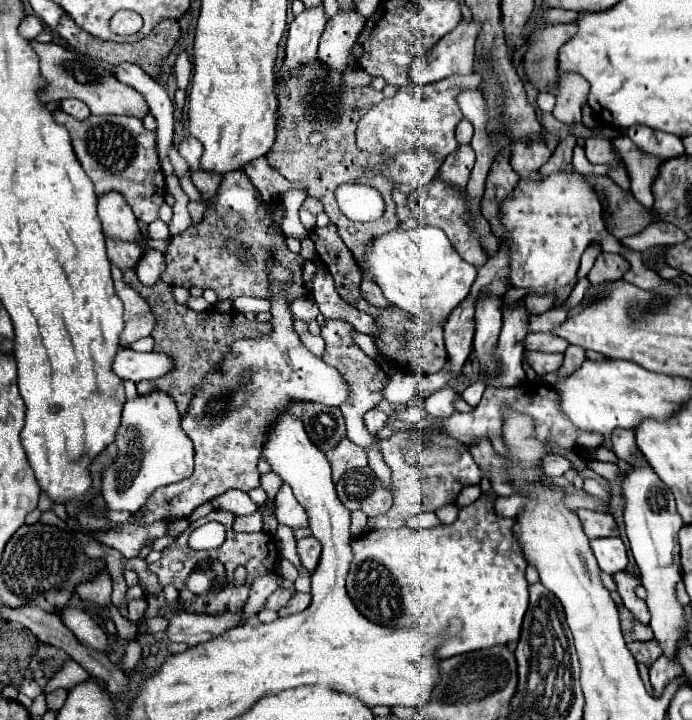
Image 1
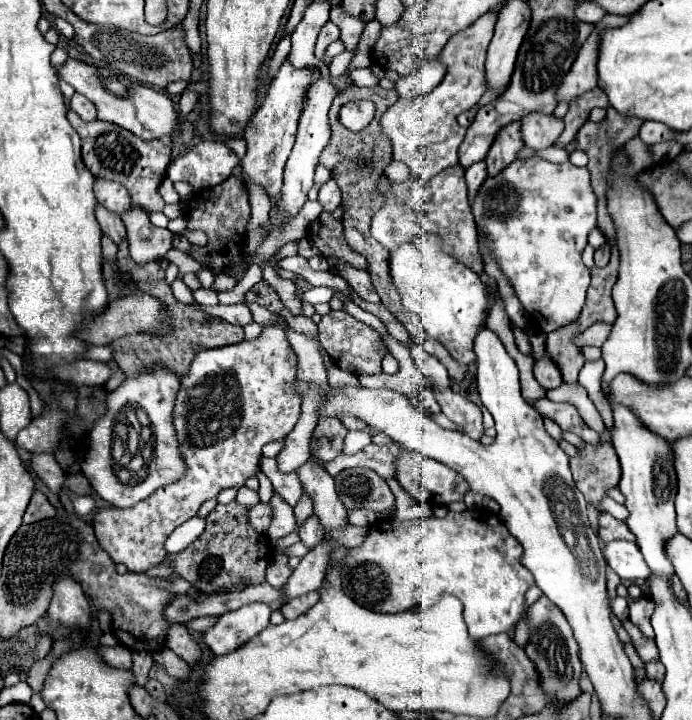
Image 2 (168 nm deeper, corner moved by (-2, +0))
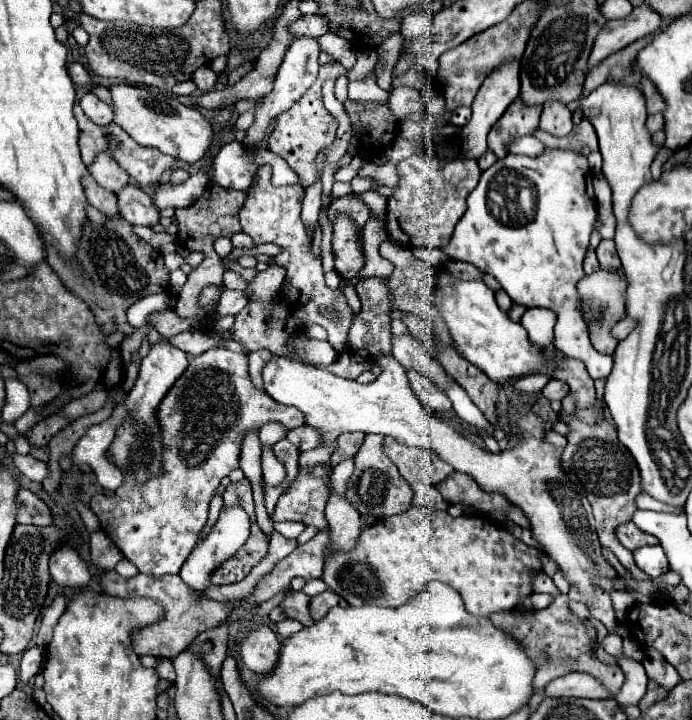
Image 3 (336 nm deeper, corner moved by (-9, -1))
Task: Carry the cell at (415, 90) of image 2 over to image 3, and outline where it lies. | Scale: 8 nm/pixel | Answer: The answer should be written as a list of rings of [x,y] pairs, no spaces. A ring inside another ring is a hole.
[[[401,85],[389,93],[389,109],[401,121],[409,113],[421,113],[425,109],[425,101],[421,91]]]

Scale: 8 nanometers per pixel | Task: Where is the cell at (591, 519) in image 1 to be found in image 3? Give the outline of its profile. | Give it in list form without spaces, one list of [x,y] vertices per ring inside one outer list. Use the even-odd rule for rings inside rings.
[[[623,523],[621,527],[617,527],[615,535],[617,535],[617,539],[621,541],[621,545],[623,545],[625,549],[629,549],[629,551],[633,551],[633,549],[637,549],[637,547],[643,547],[643,545],[657,545],[657,543],[659,543],[657,537],[639,531],[637,527],[633,527],[633,523]]]

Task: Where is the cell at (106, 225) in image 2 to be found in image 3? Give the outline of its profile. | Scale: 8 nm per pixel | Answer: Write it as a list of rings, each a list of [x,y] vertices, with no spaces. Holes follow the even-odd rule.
[[[87,177],[83,185],[85,185],[87,199],[89,199],[89,203],[95,209],[99,209],[101,213],[105,213],[107,219],[119,219],[121,217],[119,215],[119,207],[117,207],[117,197],[111,191],[99,187],[91,177]]]

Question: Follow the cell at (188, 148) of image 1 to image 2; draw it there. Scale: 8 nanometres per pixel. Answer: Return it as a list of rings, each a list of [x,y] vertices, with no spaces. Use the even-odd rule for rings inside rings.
[[[200,142],[196,144],[188,154],[176,158],[172,164],[170,164],[170,170],[168,170],[168,178],[172,182],[178,182],[178,180],[184,180],[184,182],[190,182],[194,186],[194,190],[204,190],[204,188],[214,188],[218,184],[222,184],[226,178],[232,176],[232,170],[240,164],[240,158],[236,156],[236,152],[232,148],[228,148],[224,142]]]

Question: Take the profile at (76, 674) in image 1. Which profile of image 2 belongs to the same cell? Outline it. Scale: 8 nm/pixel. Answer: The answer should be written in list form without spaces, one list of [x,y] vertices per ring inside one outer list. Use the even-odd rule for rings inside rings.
[[[102,646],[98,652],[100,652],[100,656],[102,656],[110,666],[124,668],[124,670],[130,670],[130,668],[132,668],[132,652],[126,650],[126,648],[122,648],[122,646],[114,646],[114,648]]]

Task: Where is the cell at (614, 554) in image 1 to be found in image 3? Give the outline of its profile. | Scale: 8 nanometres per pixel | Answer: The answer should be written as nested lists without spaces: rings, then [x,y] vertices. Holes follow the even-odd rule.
[[[645,545],[645,547],[639,547],[633,551],[633,557],[635,557],[635,565],[645,571],[651,579],[663,575],[669,571],[669,563],[667,563],[667,557],[663,553],[663,549],[659,545]]]

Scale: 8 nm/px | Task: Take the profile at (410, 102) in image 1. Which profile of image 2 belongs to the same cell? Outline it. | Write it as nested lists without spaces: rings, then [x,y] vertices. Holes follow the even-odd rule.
[[[488,12],[478,22],[458,32],[440,52],[440,62],[446,66],[444,80],[426,96],[416,100],[398,100],[382,116],[382,130],[390,138],[394,148],[394,160],[404,162],[414,178],[430,180],[434,174],[448,166],[458,164],[458,148],[464,140],[466,128],[456,122],[456,116],[478,104],[486,90],[484,60],[486,48],[494,34],[496,12]]]

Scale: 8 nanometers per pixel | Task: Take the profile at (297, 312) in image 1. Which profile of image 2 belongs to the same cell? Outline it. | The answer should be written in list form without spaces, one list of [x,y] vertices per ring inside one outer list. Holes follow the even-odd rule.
[[[312,288],[302,294],[302,300],[306,300],[308,304],[320,304],[320,302],[328,302],[332,298],[332,294],[334,292],[330,288]]]

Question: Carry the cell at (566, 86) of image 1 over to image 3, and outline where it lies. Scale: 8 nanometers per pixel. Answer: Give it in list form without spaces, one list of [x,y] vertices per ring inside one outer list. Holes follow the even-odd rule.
[[[635,7],[629,17],[617,19],[617,21],[607,21],[605,27],[599,31],[593,51],[587,61],[587,69],[599,65],[603,59],[609,55],[621,51],[623,47],[631,45],[633,41],[657,31],[663,23],[661,15],[655,15],[649,11],[649,7]]]

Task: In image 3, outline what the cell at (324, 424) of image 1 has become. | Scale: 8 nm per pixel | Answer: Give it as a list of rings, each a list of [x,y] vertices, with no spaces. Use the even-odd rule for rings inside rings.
[[[345,433],[345,435],[339,435],[337,449],[335,449],[335,455],[339,457],[339,461],[347,459],[349,455],[355,455],[359,451],[363,439],[365,439],[365,433]]]

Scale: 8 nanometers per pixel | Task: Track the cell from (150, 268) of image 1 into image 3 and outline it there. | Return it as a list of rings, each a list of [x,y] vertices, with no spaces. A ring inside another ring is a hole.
[[[127,185],[117,195],[119,211],[125,221],[131,225],[147,225],[155,227],[159,223],[159,209],[155,207],[153,199],[135,185]]]

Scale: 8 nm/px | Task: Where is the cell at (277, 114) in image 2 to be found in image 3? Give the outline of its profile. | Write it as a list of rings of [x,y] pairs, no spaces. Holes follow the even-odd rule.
[[[263,165],[257,171],[257,175],[255,175],[255,179],[247,191],[245,205],[239,211],[243,231],[247,235],[251,235],[257,245],[259,243],[275,243],[275,245],[283,247],[283,253],[279,253],[275,257],[275,265],[281,265],[287,269],[285,281],[289,283],[289,287],[281,289],[281,293],[269,305],[267,311],[257,303],[247,303],[245,309],[239,315],[235,315],[233,339],[241,341],[247,347],[247,351],[269,349],[273,355],[285,355],[287,353],[287,347],[285,347],[287,337],[299,333],[303,329],[303,325],[307,325],[307,323],[319,323],[321,327],[325,327],[329,333],[329,343],[339,353],[347,349],[347,331],[349,331],[349,325],[353,319],[353,311],[345,303],[343,291],[339,291],[339,289],[333,291],[325,285],[321,261],[309,253],[305,227],[301,223],[301,217],[299,217],[303,197],[305,197],[303,187],[291,187],[291,185],[273,187],[271,165]],[[277,301],[293,301],[293,303],[277,303]],[[321,305],[335,309],[335,319],[327,319],[321,313]],[[267,317],[269,317],[269,323],[265,323]]]

